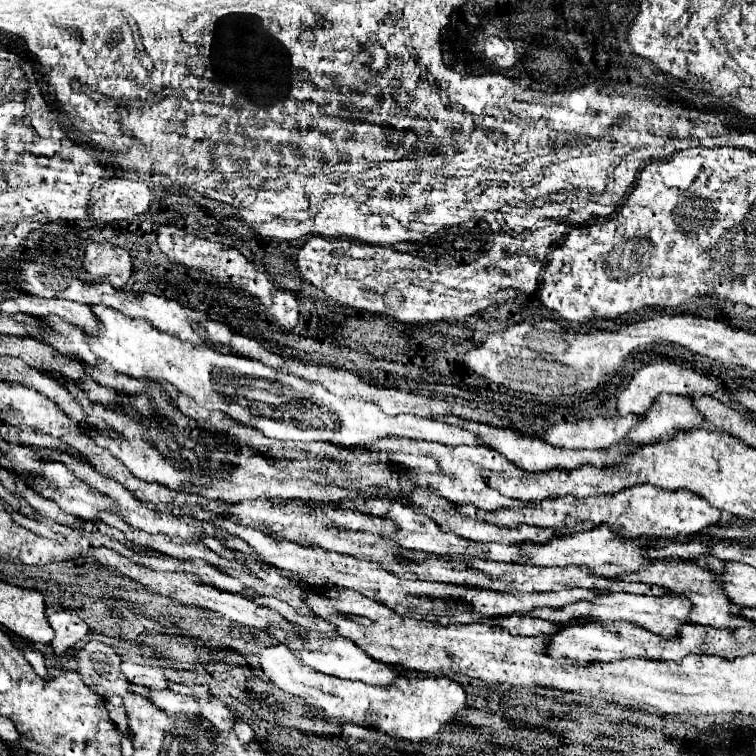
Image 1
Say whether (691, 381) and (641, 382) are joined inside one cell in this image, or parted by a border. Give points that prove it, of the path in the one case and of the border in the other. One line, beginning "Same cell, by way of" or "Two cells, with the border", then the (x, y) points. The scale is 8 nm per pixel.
Same cell, by way of (682, 379)

